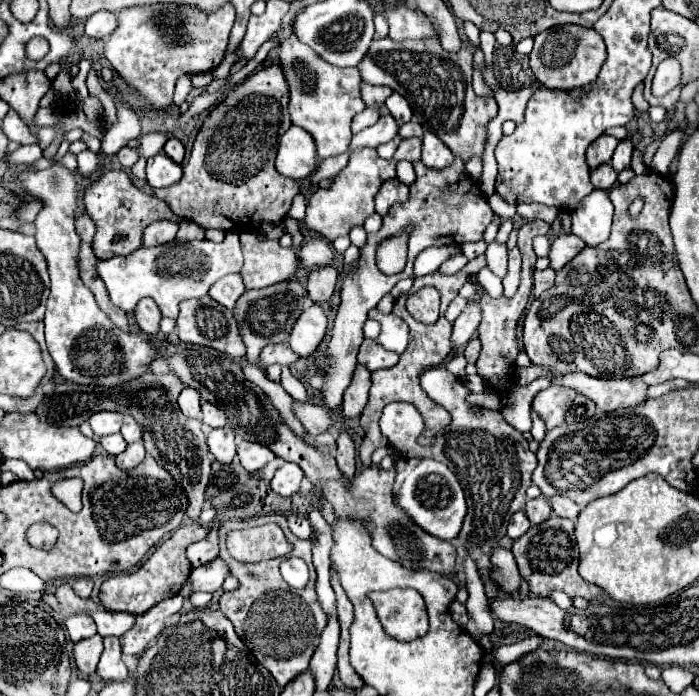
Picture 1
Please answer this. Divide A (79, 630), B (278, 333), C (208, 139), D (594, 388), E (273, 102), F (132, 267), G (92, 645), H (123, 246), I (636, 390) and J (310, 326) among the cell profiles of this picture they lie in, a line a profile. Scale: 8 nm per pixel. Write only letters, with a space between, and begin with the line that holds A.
A
B
C E
D I
F
G
H
J

